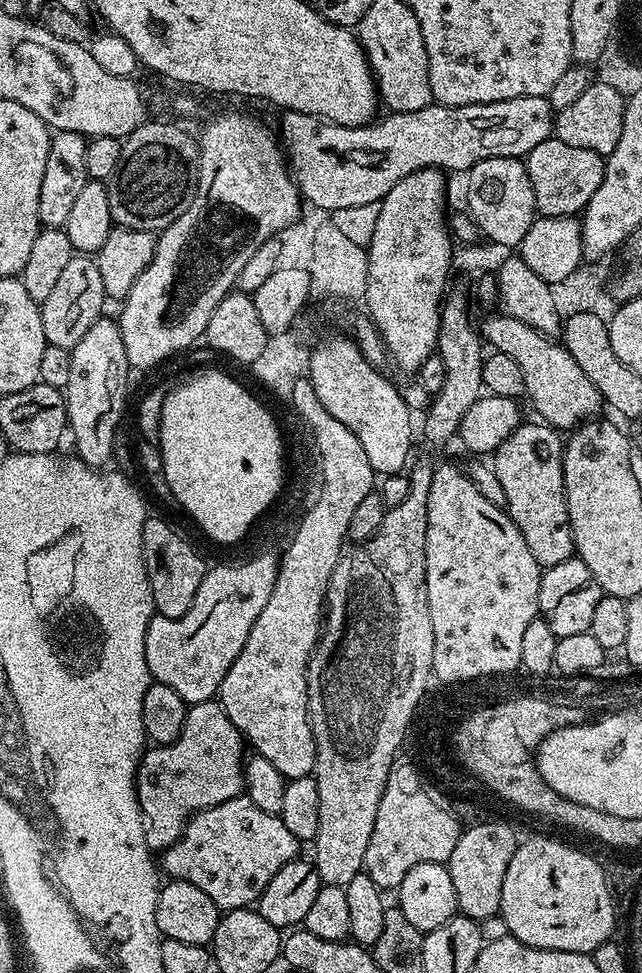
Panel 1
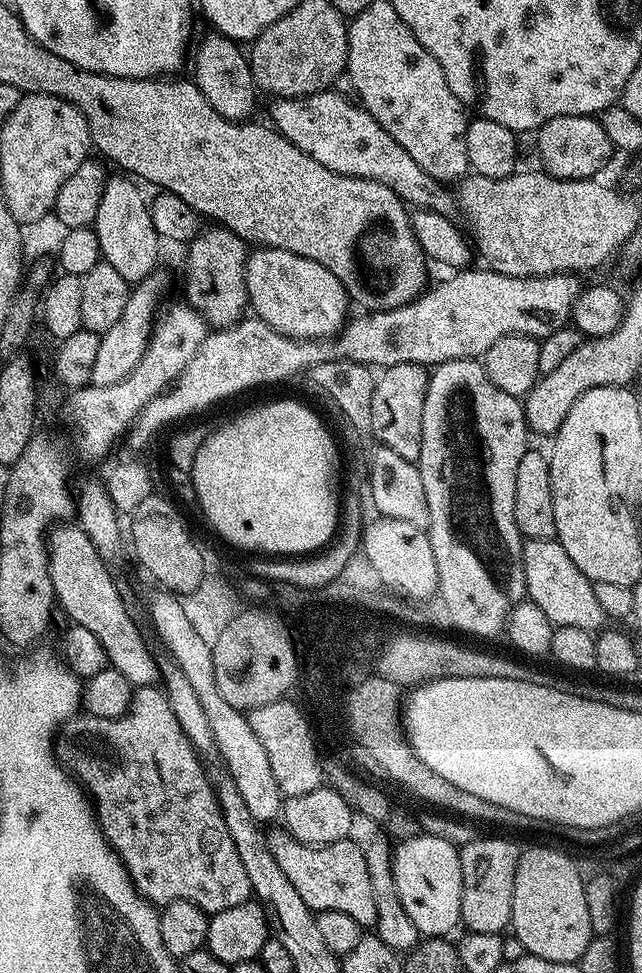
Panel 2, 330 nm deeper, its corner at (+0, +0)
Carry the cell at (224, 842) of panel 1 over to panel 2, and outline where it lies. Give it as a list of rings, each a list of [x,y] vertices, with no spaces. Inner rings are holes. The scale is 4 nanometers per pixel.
[[[276,826],[272,830],[273,832],[269,831],[266,836],[270,854],[274,856],[274,862],[278,862],[282,874],[286,874],[286,878],[290,878],[290,883],[294,885],[294,890],[298,890],[298,895],[302,897],[302,902],[306,902],[306,906],[310,906],[315,913],[338,910],[338,914],[350,914],[350,918],[354,918],[354,922],[358,922],[361,930],[375,929],[378,902],[374,902],[374,886],[370,886],[370,870],[366,870],[364,848],[356,845],[355,839],[330,842],[326,846],[310,846],[298,842],[290,833],[285,832],[283,827]]]

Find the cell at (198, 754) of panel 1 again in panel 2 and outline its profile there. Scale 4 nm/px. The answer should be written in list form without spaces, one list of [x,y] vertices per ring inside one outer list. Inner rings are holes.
[[[159,687],[136,688],[128,712],[113,720],[87,714],[73,716],[55,737],[54,755],[90,797],[101,834],[119,854],[128,879],[153,906],[185,900],[215,914],[230,910],[230,906],[249,903],[250,878],[246,878],[242,858],[234,850],[234,838],[226,830],[226,818],[222,818],[205,761],[186,738],[182,726],[178,726],[168,697]]]

